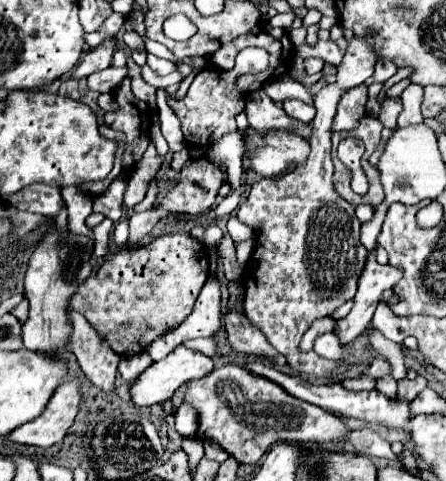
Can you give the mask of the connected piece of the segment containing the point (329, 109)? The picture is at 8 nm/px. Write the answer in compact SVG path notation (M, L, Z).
M372 29L366 33L366 37L352 37L346 47L344 61L338 65L336 79L334 83L328 83L320 89L320 93L314 97L314 109L316 117L312 119L312 137L310 137L310 155L304 161L304 165L298 165L292 173L284 175L280 181L272 179L260 179L252 185L248 199L238 207L238 219L248 223L250 227L256 227L256 251L252 253L250 261L244 267L244 289L246 289L246 299L244 299L244 311L246 317L260 327L260 331L266 335L266 339L286 355L288 365L304 375L314 375L314 377L330 377L338 369L344 367L344 363L338 361L328 361L318 357L314 351L310 353L300 353L298 345L302 335L308 331L314 319L328 317L332 311L336 311L340 305L344 305L348 299L354 297L356 291L356 281L362 273L362 267L366 263L368 251L360 243L360 221L354 215L354 207L346 203L342 197L336 195L334 185L332 185L332 159L330 159L330 139L332 139L332 121L336 115L338 101L342 95L364 83L366 79L372 77L374 65L378 61L378 53L374 45L370 43Z

